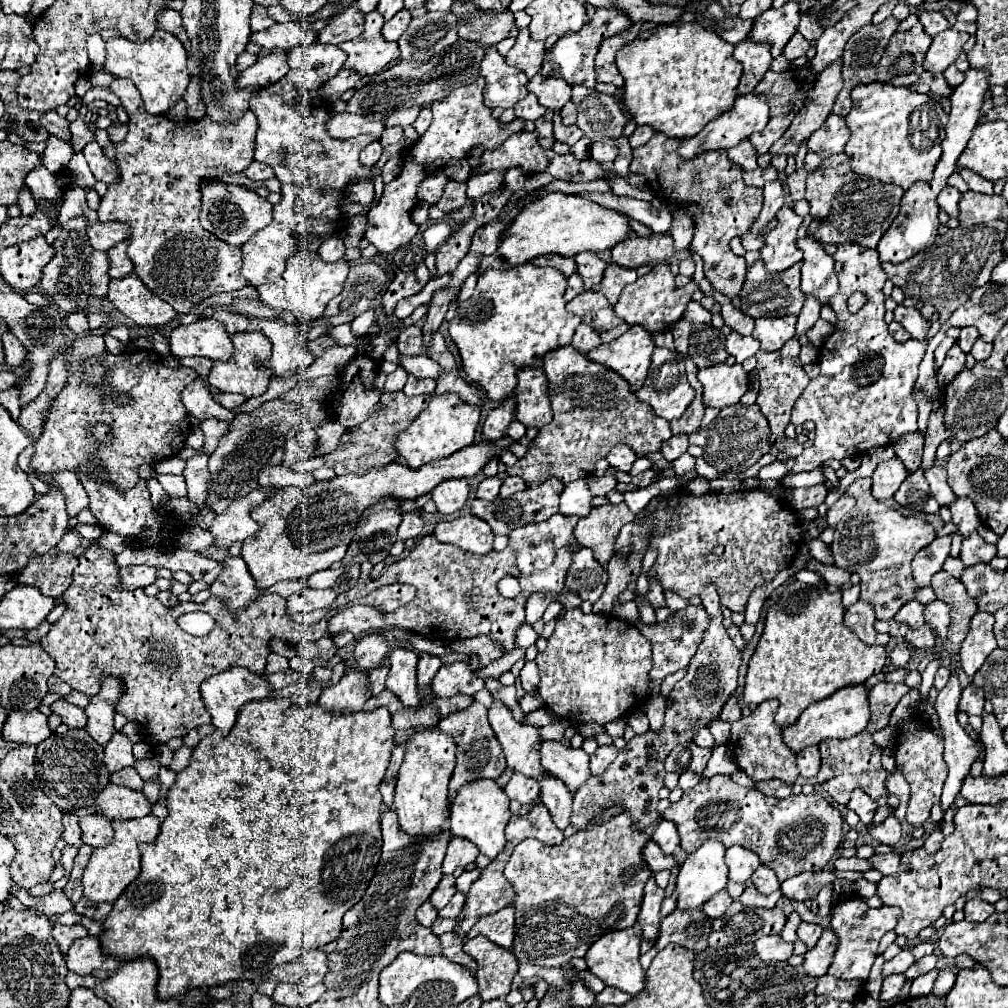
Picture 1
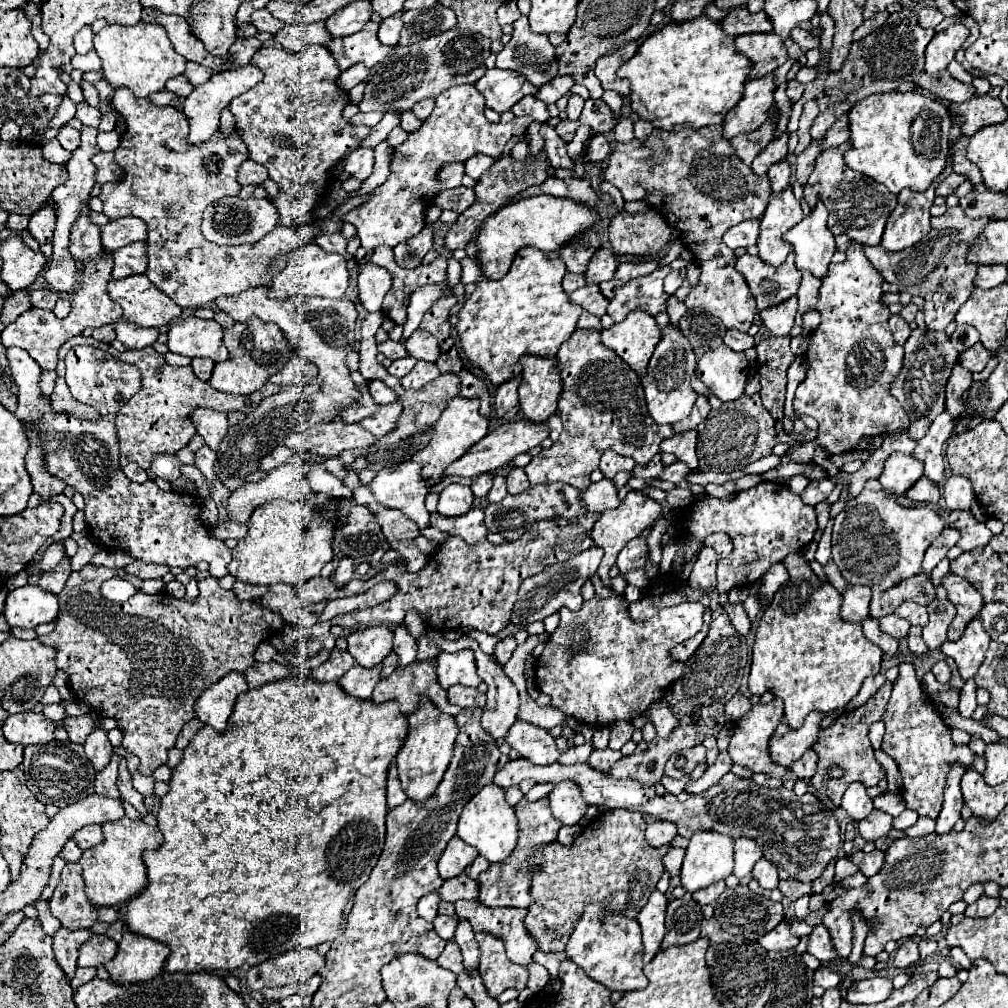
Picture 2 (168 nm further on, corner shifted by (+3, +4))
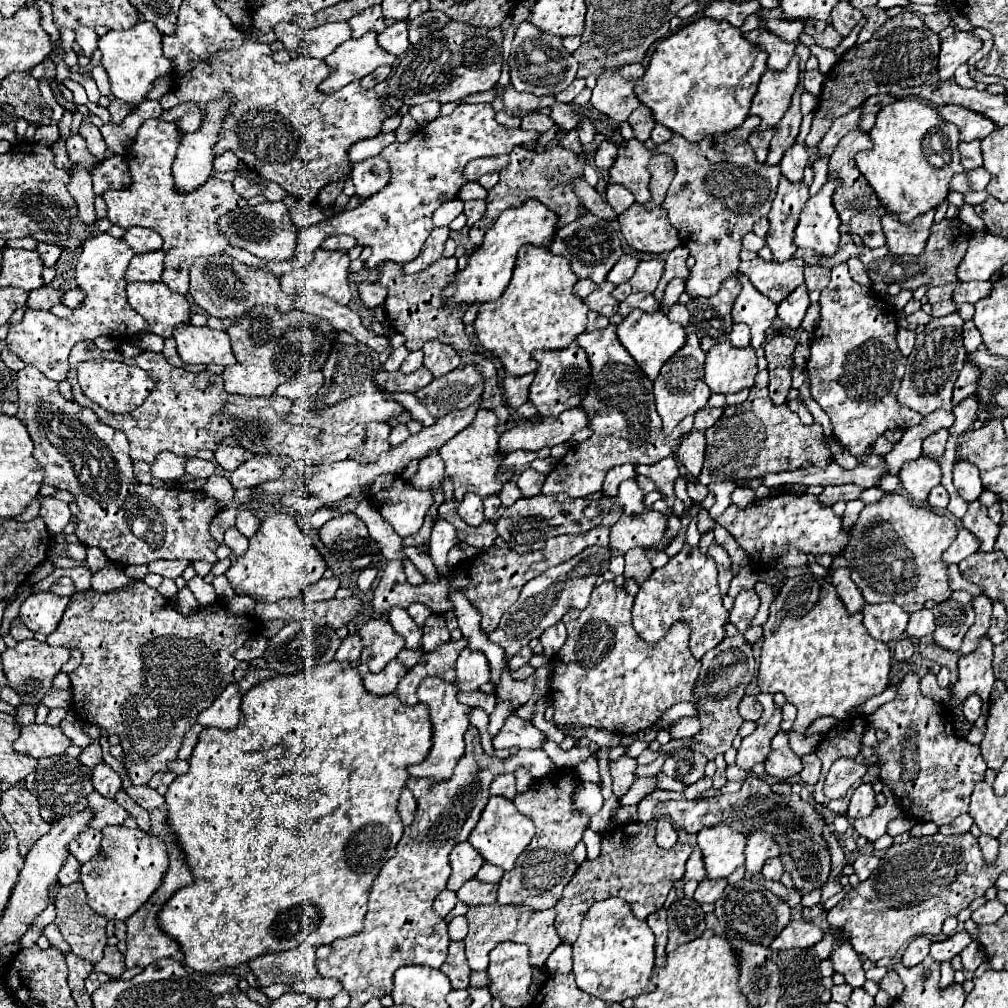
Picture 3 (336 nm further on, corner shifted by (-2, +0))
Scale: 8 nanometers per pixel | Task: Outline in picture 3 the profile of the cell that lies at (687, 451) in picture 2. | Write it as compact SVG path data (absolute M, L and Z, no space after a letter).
M691 429L683 437L675 457L681 461L681 465L687 469L687 473L697 477L701 473L703 457L705 457L705 433L697 431L697 429Z

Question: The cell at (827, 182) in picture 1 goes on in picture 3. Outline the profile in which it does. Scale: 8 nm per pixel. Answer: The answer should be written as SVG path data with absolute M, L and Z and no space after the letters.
M859 129L847 133L835 147L831 161L829 161L829 173L835 173L841 179L841 185L833 193L833 203L841 217L841 223L849 225L851 233L855 233L863 239L863 245L881 247L881 245L885 245L885 235L881 229L881 217L885 215L885 209L879 205L873 189L867 185L865 177L859 173L859 169L855 165L855 153L865 151L865 149L873 149L871 137L869 137L869 133L859 133Z

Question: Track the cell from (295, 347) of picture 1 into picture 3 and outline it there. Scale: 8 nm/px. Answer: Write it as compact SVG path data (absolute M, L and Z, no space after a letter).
M315 371L315 373L293 377L291 381L279 385L275 393L283 395L291 401L301 401L301 399L307 399L307 397L315 395L317 389L321 389L321 385L323 385L323 373Z

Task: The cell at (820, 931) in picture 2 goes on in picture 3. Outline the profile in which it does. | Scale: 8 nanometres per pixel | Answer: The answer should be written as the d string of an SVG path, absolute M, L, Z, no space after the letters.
M835 941L831 961L833 961L833 965L835 965L835 971L843 973L845 981L847 981L851 987L863 987L863 985L865 985L867 979L865 979L865 971L863 971L863 967L861 967L859 955L851 949L849 943L839 945L839 943Z

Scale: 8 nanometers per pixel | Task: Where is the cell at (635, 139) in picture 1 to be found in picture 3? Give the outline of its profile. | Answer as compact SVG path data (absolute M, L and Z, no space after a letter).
M655 125L655 129L653 129L653 133L651 133L651 139L657 143L657 145L661 145L661 143L665 143L665 141L669 141L671 139L671 135L673 135L673 131L671 129L667 129L665 125Z

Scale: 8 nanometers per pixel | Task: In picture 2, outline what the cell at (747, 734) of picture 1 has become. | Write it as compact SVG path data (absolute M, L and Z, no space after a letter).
M774 697L770 703L764 703L764 705L762 703L752 705L750 713L746 713L746 717L740 717L740 721L734 725L734 735L732 735L730 747L728 747L732 761L742 767L748 767L754 773L766 773L774 779L782 779L790 769L782 767L782 765L774 765L774 761L770 759L770 749L768 749L770 737L772 737L774 729L778 727L782 715L784 715L782 713L782 699L778 699L778 697Z

